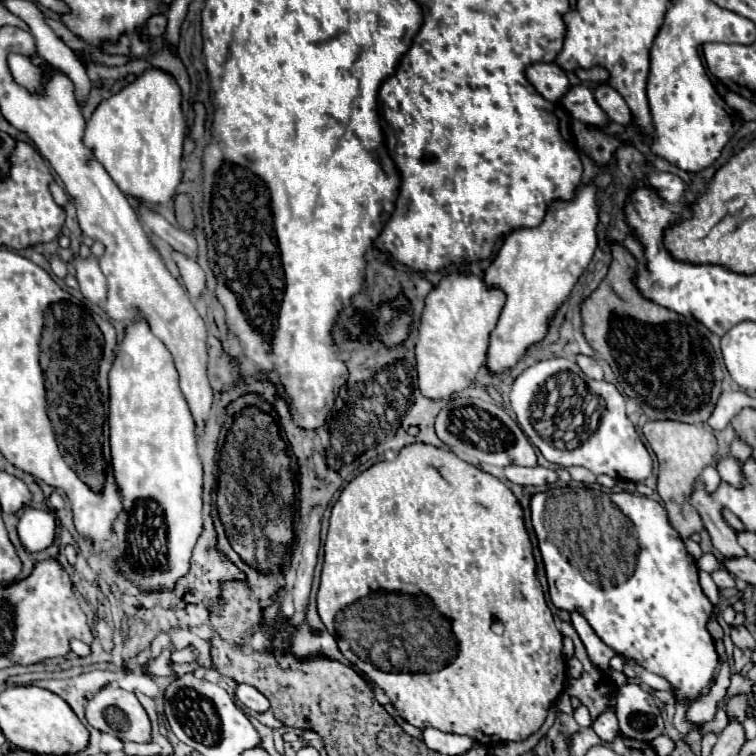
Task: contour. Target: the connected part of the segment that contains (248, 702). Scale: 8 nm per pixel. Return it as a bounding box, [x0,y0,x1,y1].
[235,683,269,713]

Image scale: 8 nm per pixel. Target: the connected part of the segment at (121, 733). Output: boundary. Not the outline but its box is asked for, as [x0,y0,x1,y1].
[85,687,151,743]

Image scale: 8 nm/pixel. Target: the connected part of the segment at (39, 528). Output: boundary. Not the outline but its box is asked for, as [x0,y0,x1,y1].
[17,507,56,549]

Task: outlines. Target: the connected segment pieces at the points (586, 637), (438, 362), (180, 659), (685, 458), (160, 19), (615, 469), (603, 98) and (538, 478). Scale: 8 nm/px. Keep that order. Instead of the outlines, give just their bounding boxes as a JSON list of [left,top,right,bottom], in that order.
[[571,613,617,671],[415,273,505,401],[171,645,199,663],[643,419,717,539],[145,13,167,37],[511,359,651,481],[593,85,631,125],[503,465,557,487]]

